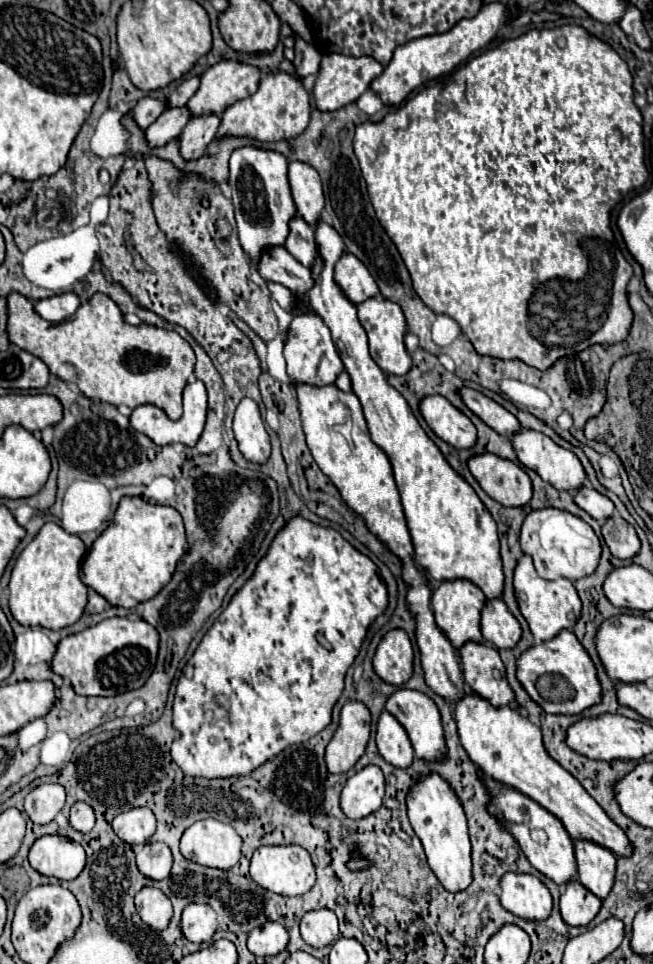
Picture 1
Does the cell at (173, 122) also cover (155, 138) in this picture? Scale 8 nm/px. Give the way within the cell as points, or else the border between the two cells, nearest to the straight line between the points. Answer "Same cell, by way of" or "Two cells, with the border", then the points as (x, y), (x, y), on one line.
Same cell, by way of (163, 132)

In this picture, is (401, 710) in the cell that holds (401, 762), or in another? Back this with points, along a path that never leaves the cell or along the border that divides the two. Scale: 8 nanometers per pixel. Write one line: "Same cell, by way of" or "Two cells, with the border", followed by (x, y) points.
Two cells, with the border (385, 709), (402, 724), (404, 730), (408, 733), (410, 742), (414, 747), (415, 757)

